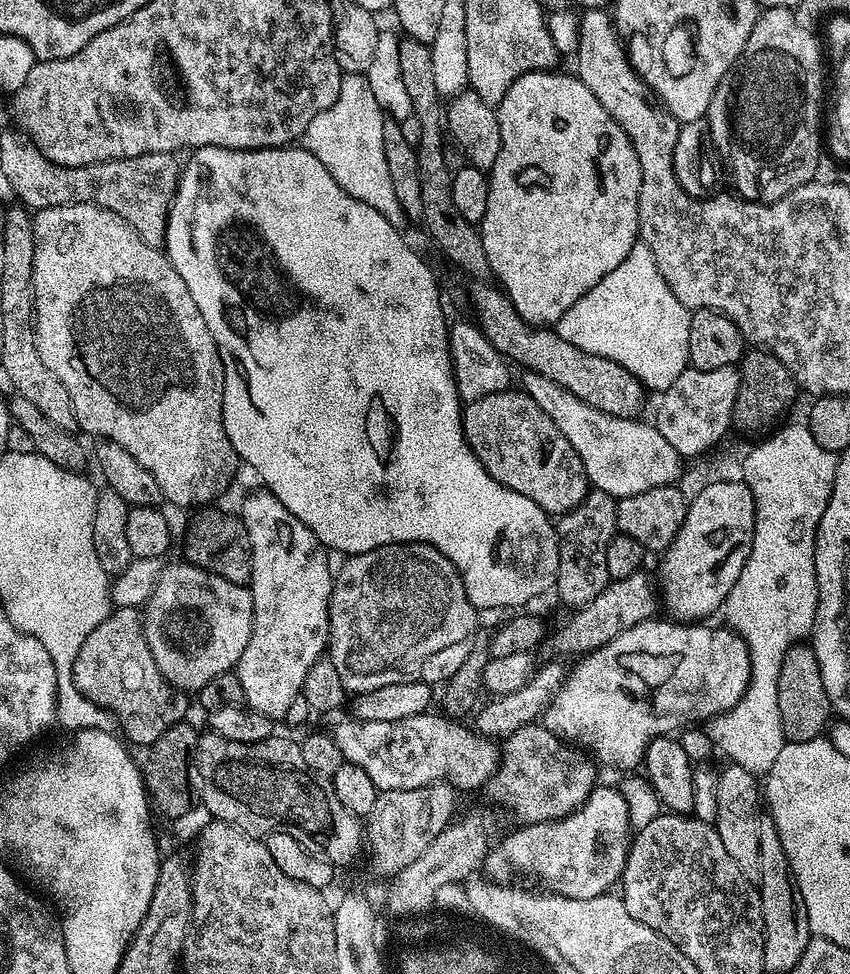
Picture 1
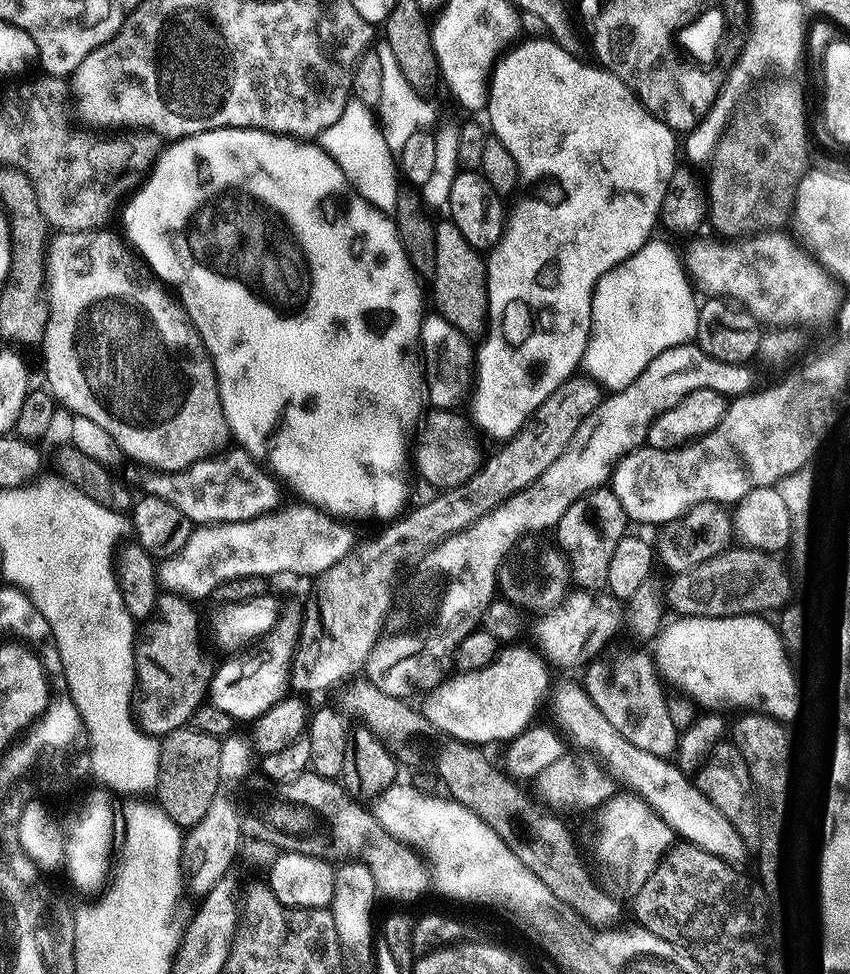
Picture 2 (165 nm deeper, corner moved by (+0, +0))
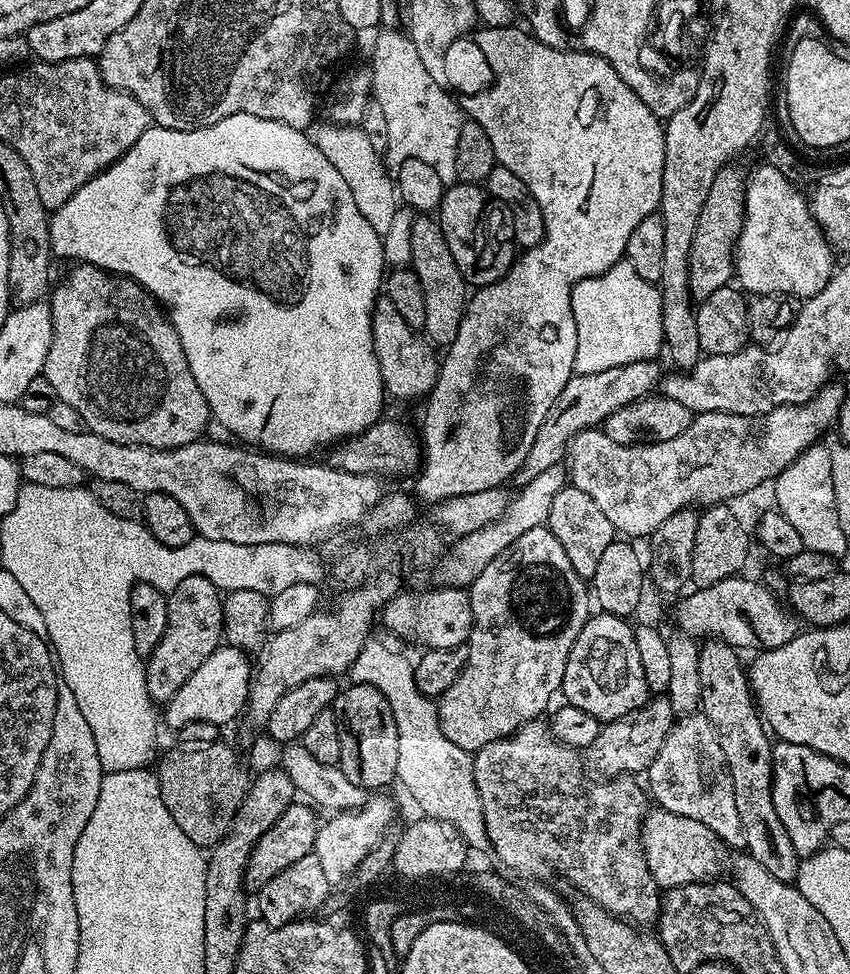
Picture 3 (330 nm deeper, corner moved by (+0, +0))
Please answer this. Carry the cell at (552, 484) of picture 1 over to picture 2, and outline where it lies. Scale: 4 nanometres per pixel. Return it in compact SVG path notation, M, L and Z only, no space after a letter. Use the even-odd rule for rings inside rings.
M432 408L431 411L423 417L422 427L415 437L415 471L417 468L417 470L420 471L421 478L424 479L426 483L433 484L436 490L457 488L462 482L469 480L481 466L481 437L478 435L473 421L469 419L465 413L464 416L460 413L460 410Z

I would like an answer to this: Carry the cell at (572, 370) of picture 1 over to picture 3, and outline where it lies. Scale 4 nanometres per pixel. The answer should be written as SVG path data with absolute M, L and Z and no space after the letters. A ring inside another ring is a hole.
M420 214L415 218L417 220L408 232L408 248L412 251L411 271L426 298L426 322L423 331L433 345L447 346L454 342L454 338L458 338L458 326L462 326L470 299L470 285L458 270L458 262L454 262L450 246L446 246L446 234L442 234L439 219L428 214Z

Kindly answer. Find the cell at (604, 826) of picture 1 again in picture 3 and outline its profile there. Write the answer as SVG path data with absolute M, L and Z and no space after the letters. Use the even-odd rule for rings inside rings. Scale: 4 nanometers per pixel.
M652 810L640 825L640 841L644 843L644 856L653 873L658 874L661 885L695 884L715 877L720 868L721 845L702 822L682 818L673 812Z

